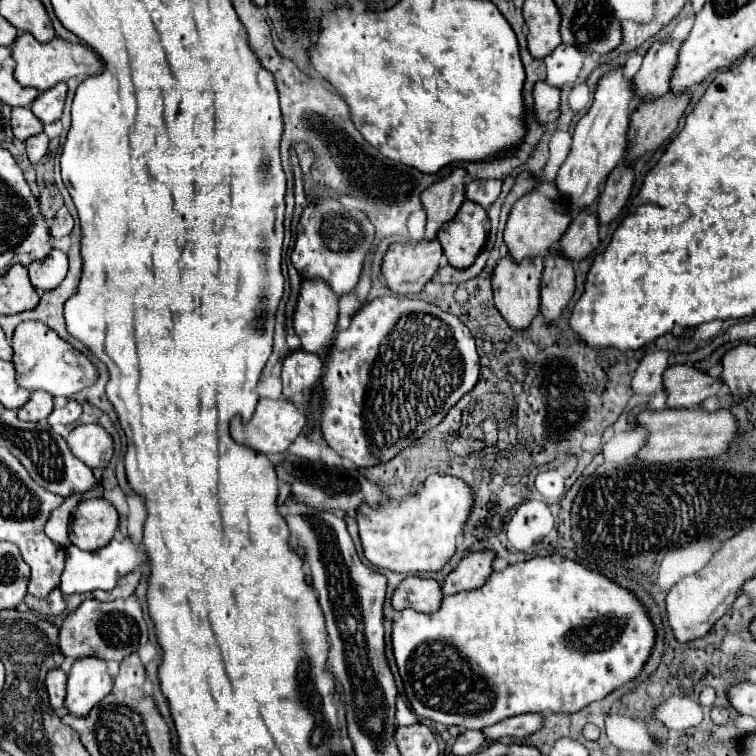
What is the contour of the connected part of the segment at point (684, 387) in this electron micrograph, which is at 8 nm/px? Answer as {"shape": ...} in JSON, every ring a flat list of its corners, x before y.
{"shape":[[691,364,669,366,663,374,663,384,669,392,669,408,699,406,705,398,715,396,723,386,721,378,711,378,707,372,701,372]]}

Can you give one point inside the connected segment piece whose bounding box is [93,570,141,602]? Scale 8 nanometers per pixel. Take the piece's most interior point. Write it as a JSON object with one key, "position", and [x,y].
{"position":[126,586]}

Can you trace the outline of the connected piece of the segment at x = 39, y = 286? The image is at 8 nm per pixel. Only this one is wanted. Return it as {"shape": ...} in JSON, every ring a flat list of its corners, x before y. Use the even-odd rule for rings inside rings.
{"shape":[[53,250,43,262,33,262,29,268,29,280,39,294,57,288,67,274,67,256,61,250]]}

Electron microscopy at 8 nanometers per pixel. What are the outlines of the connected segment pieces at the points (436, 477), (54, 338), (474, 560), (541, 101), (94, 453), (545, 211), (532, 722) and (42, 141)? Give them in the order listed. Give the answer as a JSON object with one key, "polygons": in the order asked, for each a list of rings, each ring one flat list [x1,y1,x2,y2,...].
{"polygons":[[[431,474,417,496,403,498,399,504,385,502,379,508,359,506,357,522,365,558,393,572,441,570,457,550,457,538,467,524,473,500,475,492,465,480,447,474]],[[29,320,21,322,13,334,13,364,17,370,17,384,27,390,45,390,51,396,73,396,99,378,97,366,69,342,61,340,55,330,49,326]],[[491,550,473,552,469,556,465,556,459,562,459,566,441,584,443,594,451,596,451,594,457,594,457,592,463,592,463,590,483,586,493,572,493,568,491,568,493,560,495,560,495,552,491,552]],[[537,82,535,84,535,90,533,90,533,96,535,96,535,114,537,114,537,120,543,124,543,126,553,126,561,114,559,106,561,106,561,90,555,88,555,86,549,86,547,82]],[[81,424,71,430,67,444,71,452,91,468,105,468,113,458,113,438,97,424]],[[543,182,541,186,537,186,537,190,533,190,531,194,519,198,509,214,505,232,503,232,503,240,507,244,509,256,515,262,521,262,525,258,533,258,533,256,541,256,545,258,549,254,549,250,559,242,559,238,563,236,563,232,569,226,569,216,563,210,563,206,559,206,559,202,555,202,555,184,553,182]],[[521,714,515,718,507,718,495,726,489,726,487,734,491,734,491,740,499,740,503,736,513,736,517,740,523,740,541,730,543,724,545,724,543,714]],[[41,132,41,134,35,134,35,136,31,136,29,140,25,140,25,144,27,144,27,156,29,156,29,160,35,164,35,162,39,162,39,160,45,156,49,138,47,138,45,132]]]}

